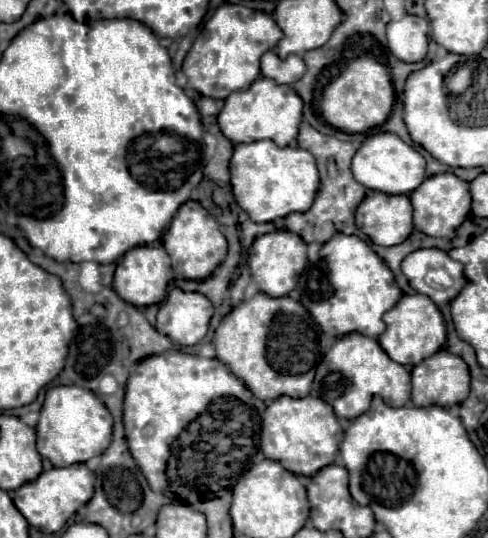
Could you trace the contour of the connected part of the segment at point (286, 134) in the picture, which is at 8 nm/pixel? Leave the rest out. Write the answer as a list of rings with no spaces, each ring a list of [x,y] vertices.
[[[261,75],[249,85],[249,89],[235,91],[225,99],[225,107],[221,109],[217,121],[223,135],[233,143],[271,139],[279,147],[287,147],[297,137],[301,125],[301,111],[303,111],[303,101],[293,91],[291,85],[279,85],[269,77]]]

